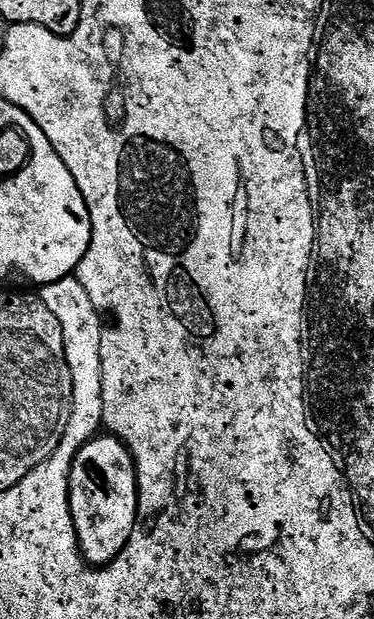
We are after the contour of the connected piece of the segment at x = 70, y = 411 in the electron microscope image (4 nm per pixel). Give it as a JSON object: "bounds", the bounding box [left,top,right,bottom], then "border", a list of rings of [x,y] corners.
{"bounds":[19,276,102,549],"border":[[[76,276],[63,277],[58,280],[58,285],[50,283],[50,286],[52,289],[48,289],[48,293],[38,289],[36,295],[50,308],[59,325],[64,325],[62,339],[64,358],[69,371],[69,396],[57,438],[56,452],[38,467],[32,468],[19,482],[24,485],[24,505],[32,505],[32,537],[48,537],[48,545],[60,545],[60,549],[64,549],[64,545],[68,545],[68,537],[72,537],[72,549],[80,549],[73,517],[69,511],[67,473],[72,469],[72,459],[77,451],[99,432],[102,425],[99,374],[101,322]]]}

